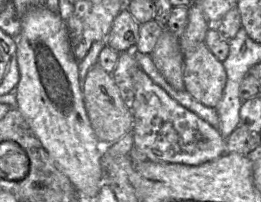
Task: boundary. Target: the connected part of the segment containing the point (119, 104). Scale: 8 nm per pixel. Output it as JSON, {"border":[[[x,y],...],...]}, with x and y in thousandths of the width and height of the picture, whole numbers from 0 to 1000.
{"border":[[[375,312],[337,351],[314,416],[314,470],[349,629],[391,718],[437,708],[506,649],[506,550],[483,530],[464,490],[429,371],[395,347]]]}

